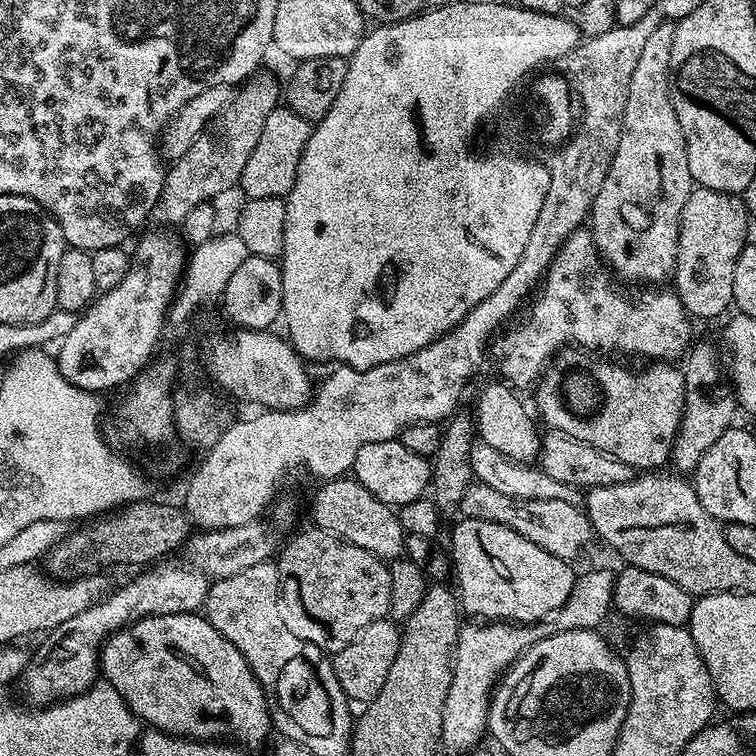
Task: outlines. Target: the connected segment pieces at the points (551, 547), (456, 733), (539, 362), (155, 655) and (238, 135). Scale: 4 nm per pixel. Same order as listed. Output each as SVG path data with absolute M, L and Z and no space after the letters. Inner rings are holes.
M473 482L465 492L462 512L467 519L494 522L522 534L522 538L530 538L534 546L542 546L550 554L569 562L594 540L592 523L583 507L562 502L558 498L510 498L510 494L501 494L491 486Z
M592 568L576 577L570 598L551 616L534 624L515 622L468 622L457 634L455 655L452 657L452 677L445 708L442 709L441 738L443 747L452 752L468 752L481 743L488 732L488 706L492 703L494 689L499 685L512 663L542 638L575 628L599 629L600 623L613 611L612 591L616 572L608 568Z
M581 230L570 234L570 238L566 238L566 242L550 262L547 272L535 289L527 305L529 308L524 320L518 321L517 324L509 323L491 341L490 356L491 359L492 356L496 359L497 370L505 376L501 377L517 390L528 387L531 389L544 375L545 368L552 363L556 353L572 345L581 350L591 350L596 354L621 352L624 356L641 356L644 362L679 361L693 343L694 320L676 297L675 291L644 290L641 291L644 292L641 296L632 297L619 292L612 285L612 280L614 281L613 273L606 267L595 242L592 241L591 231Z
M187 612L147 616L118 629L101 647L100 672L107 684L122 694L135 716L169 736L205 742L235 742L251 750L266 743L268 735L273 735L274 716L264 687L257 682L244 655L222 638L203 615Z
M263 74L251 77L233 95L232 101L200 131L198 138L190 142L190 150L167 165L162 194L151 219L160 224L180 226L186 214L200 203L215 201L215 196L235 189L242 170L246 170L246 162L250 162L250 154L254 154L254 146L258 146L262 138L262 130L266 130L266 118L270 118L281 100L282 88L276 85L274 77Z

